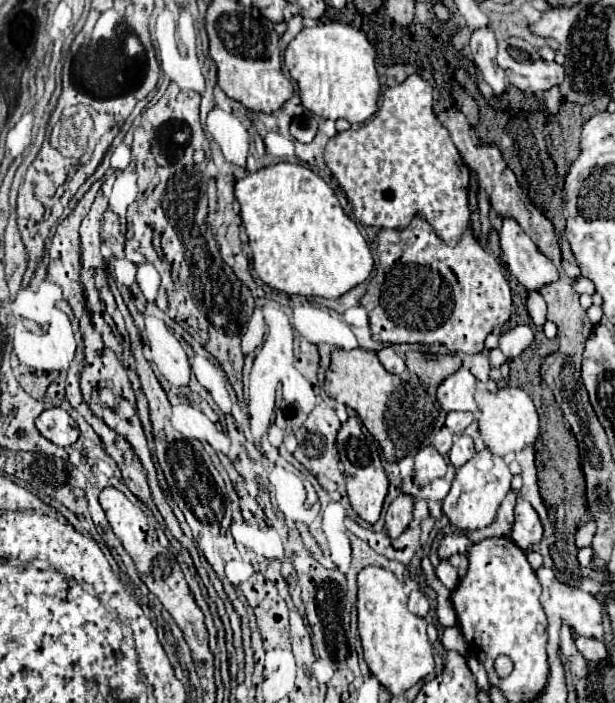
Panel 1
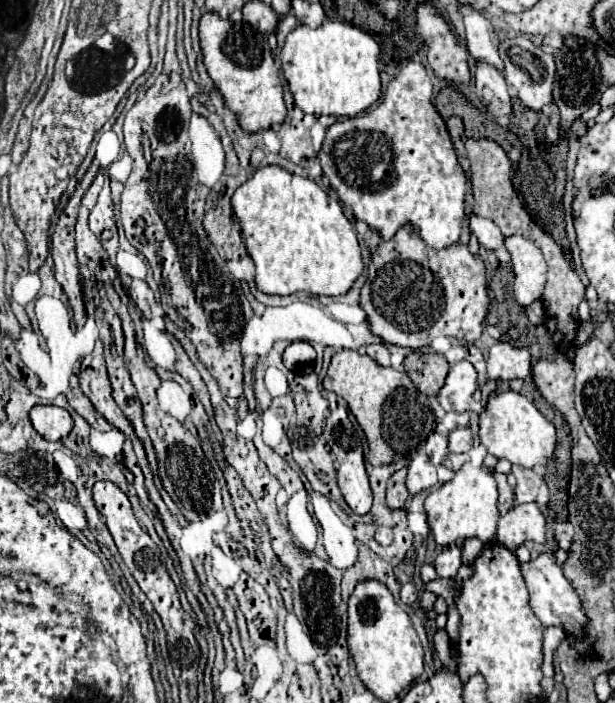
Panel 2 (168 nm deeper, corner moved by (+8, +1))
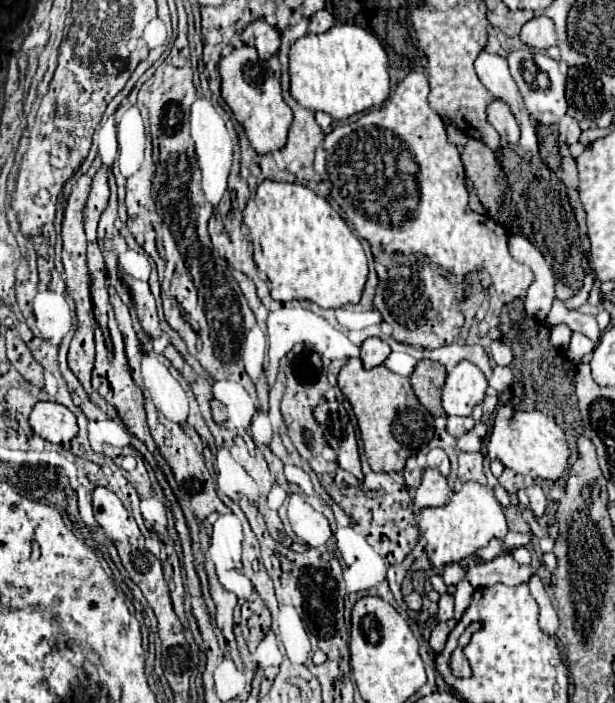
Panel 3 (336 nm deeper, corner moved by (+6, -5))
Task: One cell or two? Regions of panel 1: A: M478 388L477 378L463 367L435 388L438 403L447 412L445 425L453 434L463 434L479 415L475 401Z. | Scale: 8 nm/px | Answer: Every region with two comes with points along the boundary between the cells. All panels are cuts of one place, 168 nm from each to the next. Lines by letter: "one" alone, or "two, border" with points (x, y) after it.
A: two, border (447, 413), (452, 410), (466, 410), (475, 416)

